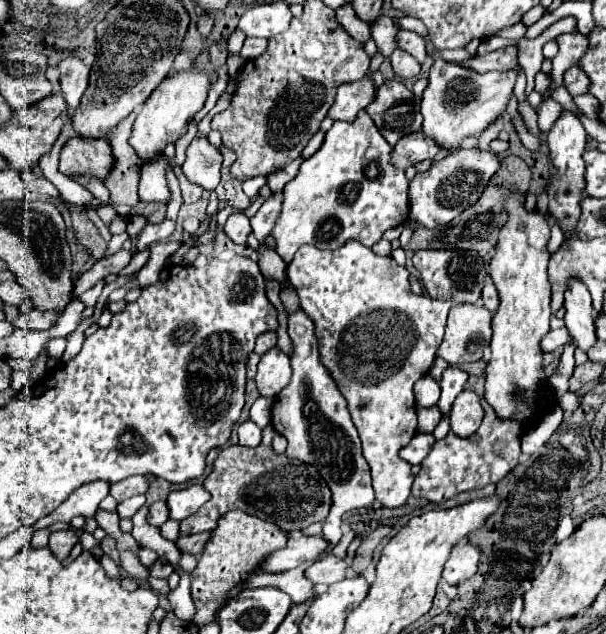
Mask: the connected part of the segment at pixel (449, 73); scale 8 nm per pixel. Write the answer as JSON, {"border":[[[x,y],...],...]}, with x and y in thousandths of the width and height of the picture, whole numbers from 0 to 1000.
{"border":[[[718,93],[708,115],[708,134],[695,150],[695,181],[701,191],[698,210],[728,226],[734,238],[748,238],[767,219],[794,213],[810,191],[833,178],[850,125],[853,112],[787,118],[774,115],[774,109],[761,109],[754,99]]]}

